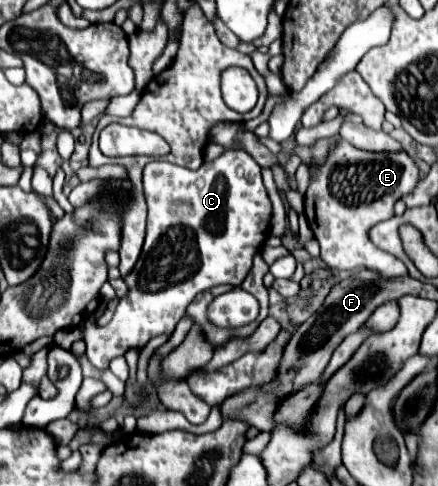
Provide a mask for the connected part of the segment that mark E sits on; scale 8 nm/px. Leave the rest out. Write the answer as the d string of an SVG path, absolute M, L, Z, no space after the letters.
M341 136L335 138L335 144L331 146L327 158L319 164L315 164L315 170L309 180L309 188L305 194L305 216L309 222L309 228L313 230L315 240L321 246L321 260L331 270L355 270L355 268L367 268L375 270L387 278L407 276L407 268L401 260L393 258L393 254L377 248L367 232L381 220L389 220L395 216L393 208L395 202L401 200L401 196L409 194L417 186L417 166L407 156L407 152L361 152L359 148L353 148L347 140Z

